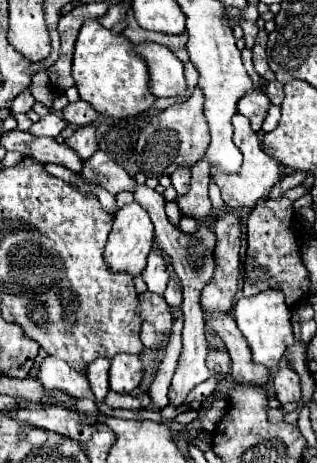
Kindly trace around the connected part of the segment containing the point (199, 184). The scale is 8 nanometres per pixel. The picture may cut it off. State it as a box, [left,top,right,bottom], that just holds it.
[176,161,212,221]

